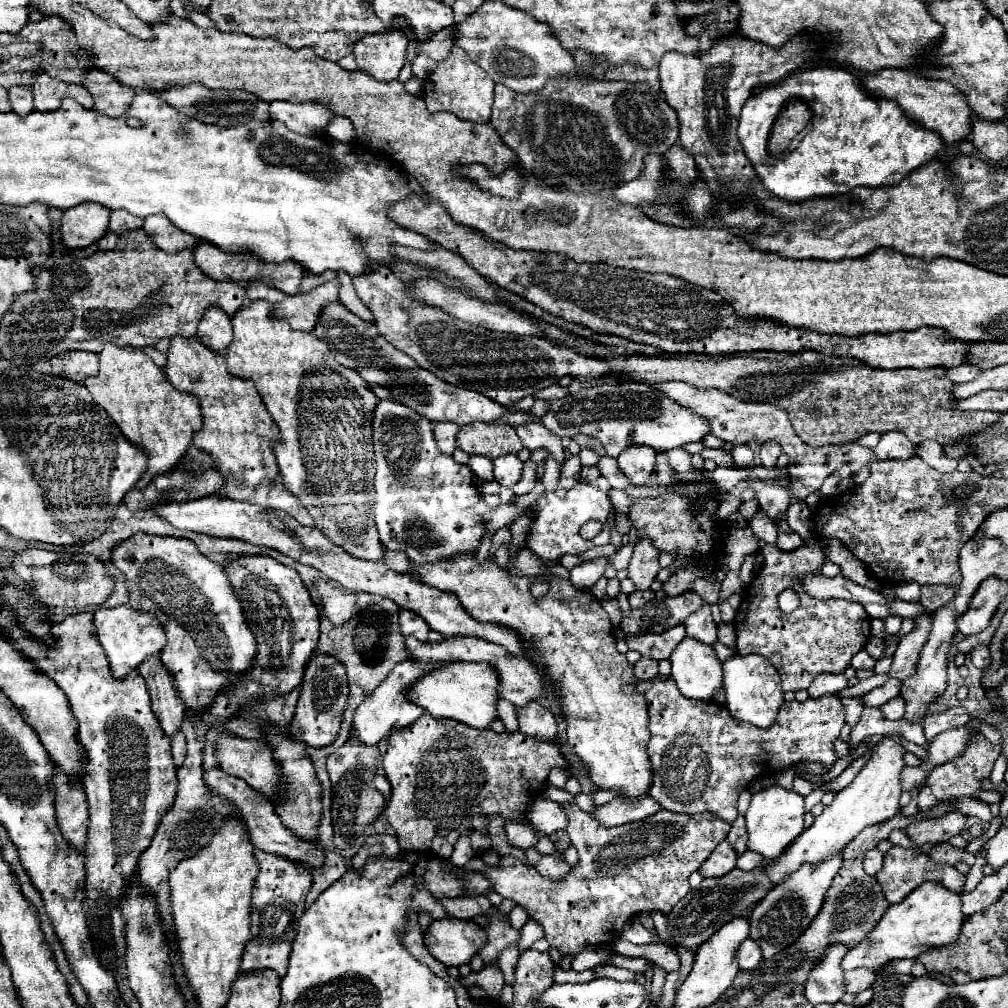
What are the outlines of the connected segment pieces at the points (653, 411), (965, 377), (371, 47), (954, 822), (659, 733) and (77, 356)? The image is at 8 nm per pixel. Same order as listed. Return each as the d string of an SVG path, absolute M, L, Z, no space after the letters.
M603 383L593 387L583 387L579 393L569 395L559 401L551 401L547 415L543 415L541 423L551 429L559 437L573 437L579 433L591 435L601 441L609 457L619 457L619 453L635 443L649 445L655 451L683 447L685 443L701 441L711 429L705 417L691 413L691 409L683 409L683 405L675 405L665 393L659 393L655 385L649 383Z
M959 365L959 367L953 367L953 369L947 369L947 375L951 381L955 383L967 383L967 381L973 381L977 375L981 375L983 369L977 369L975 365Z
M371 33L355 43L357 69L379 81L397 79L407 53L409 39L403 33Z
M951 811L945 813L943 817L937 819L923 819L923 821L915 821L915 825L909 825L907 837L915 843L915 845L925 845L925 843L941 843L947 841L953 835L959 835L965 829L965 821L967 817L959 811Z
M655 677L649 681L639 683L639 691L645 695L647 709L649 709L649 745L647 753L653 765L653 787L651 797L661 803L663 809L675 811L675 813L701 813L711 811L717 817L721 817L727 823L733 823L737 819L737 797L739 793L749 785L751 779L763 773L763 767L767 763L769 767L777 767L777 771L795 765L797 761L821 761L825 767L831 767L835 763L833 753L833 741L839 737L841 727L845 725L845 711L841 707L841 701L835 695L819 697L819 699L807 699L805 703L799 701L785 701L779 719L769 729L759 729L753 725L747 725L743 721L735 721L727 713L725 705L719 705L715 701L691 701L679 693L675 681L669 677Z
M63 351L49 359L53 367L53 375L71 379L71 381L83 381L89 375L95 375L99 371L99 357L97 353L89 351Z

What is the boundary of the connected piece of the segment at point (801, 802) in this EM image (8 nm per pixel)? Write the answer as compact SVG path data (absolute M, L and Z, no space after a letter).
M771 785L755 793L745 813L747 833L749 833L749 841L747 841L749 851L761 853L765 859L777 859L793 843L793 839L803 831L803 815L805 815L805 799L795 791L787 791L779 785Z

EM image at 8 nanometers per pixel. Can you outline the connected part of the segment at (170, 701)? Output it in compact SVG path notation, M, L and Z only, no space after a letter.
M147 657L147 661L139 665L139 673L147 683L151 695L151 707L161 723L163 733L167 737L173 737L181 729L181 721L185 715L183 699L175 689L175 677L171 677L171 673L163 669L159 657Z

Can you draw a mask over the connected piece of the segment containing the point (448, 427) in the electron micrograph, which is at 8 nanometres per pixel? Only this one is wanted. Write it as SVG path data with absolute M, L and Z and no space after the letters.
M433 423L435 441L437 441L441 453L453 455L453 451L455 451L455 435L457 435L457 431L459 431L459 425L455 425L455 423Z

